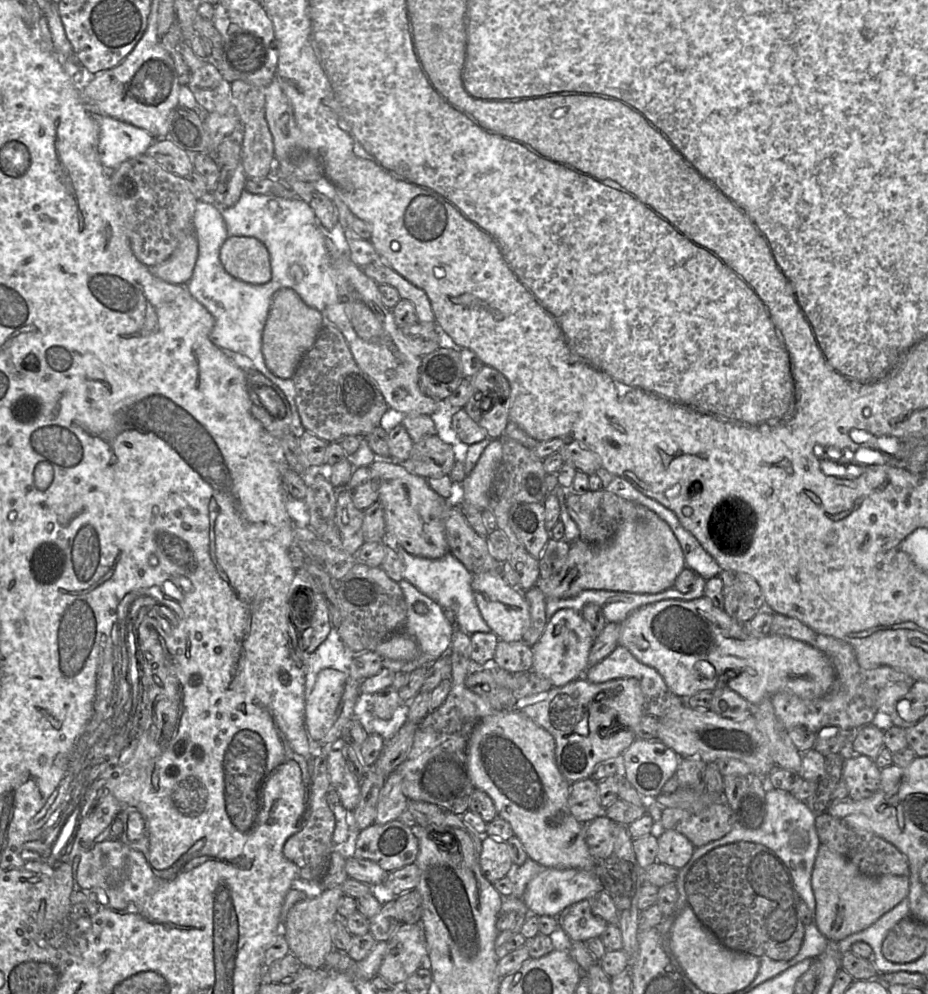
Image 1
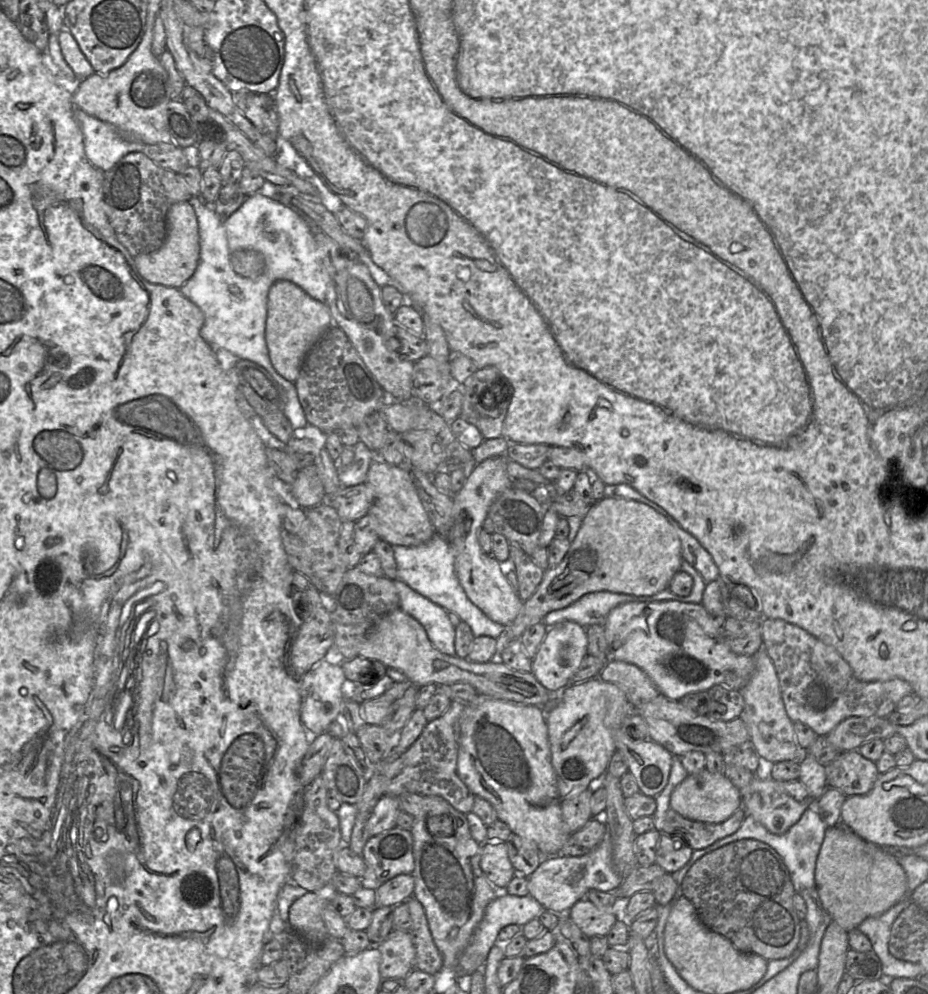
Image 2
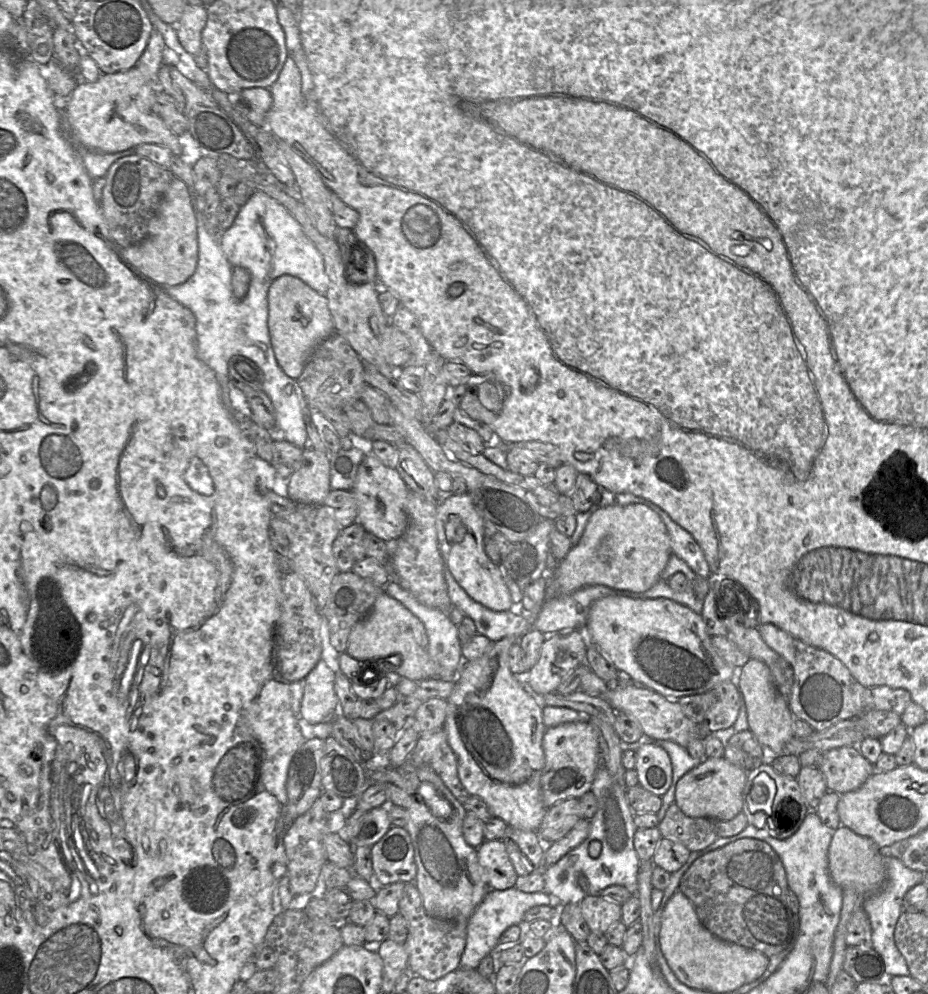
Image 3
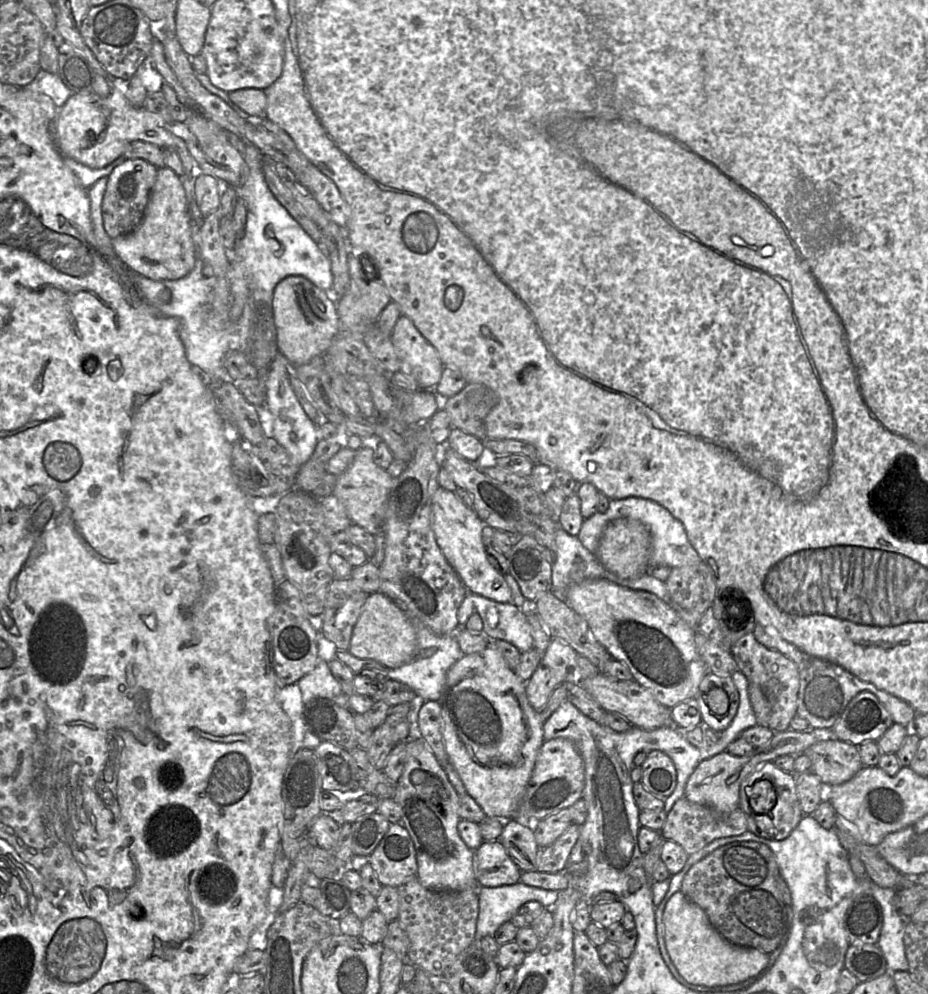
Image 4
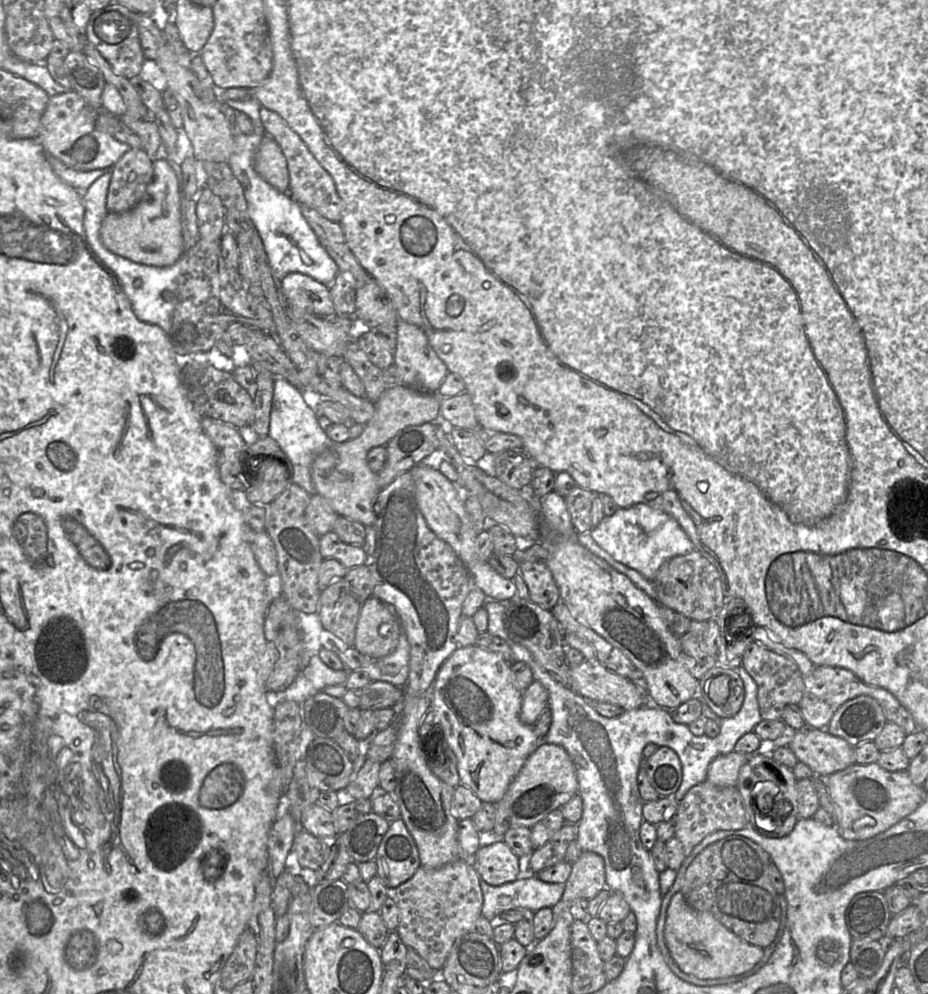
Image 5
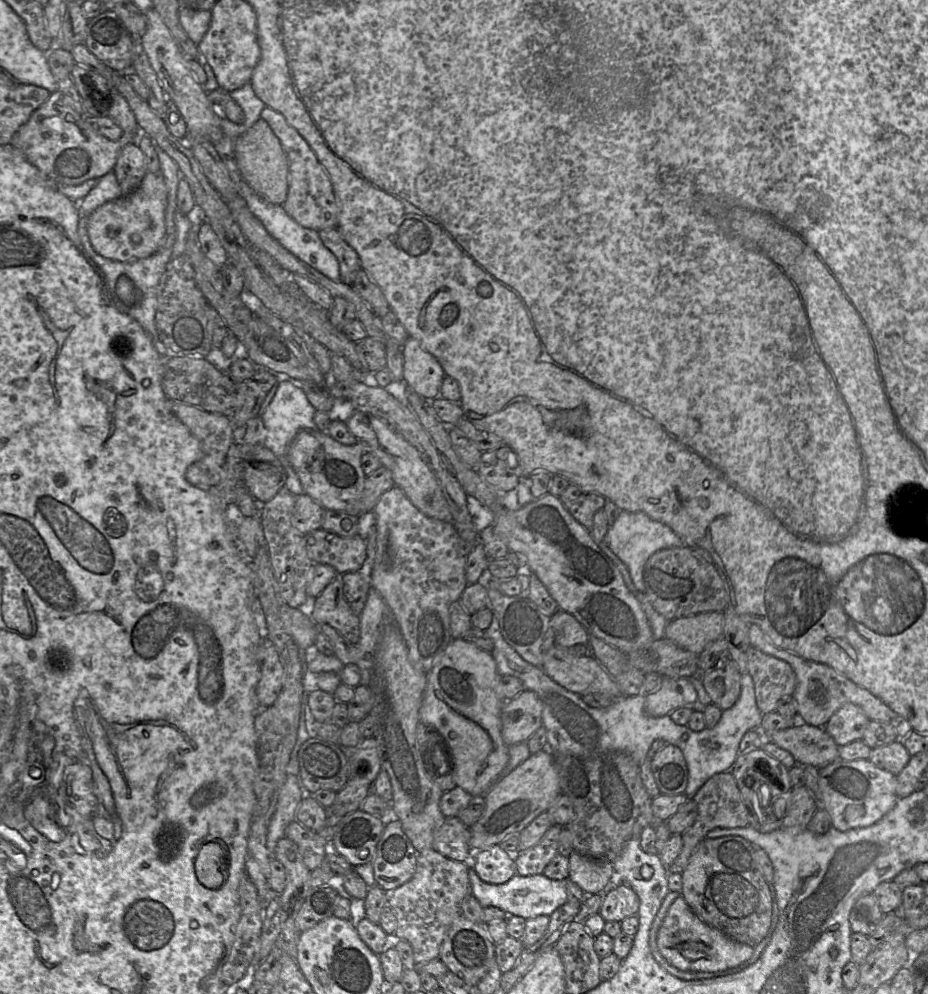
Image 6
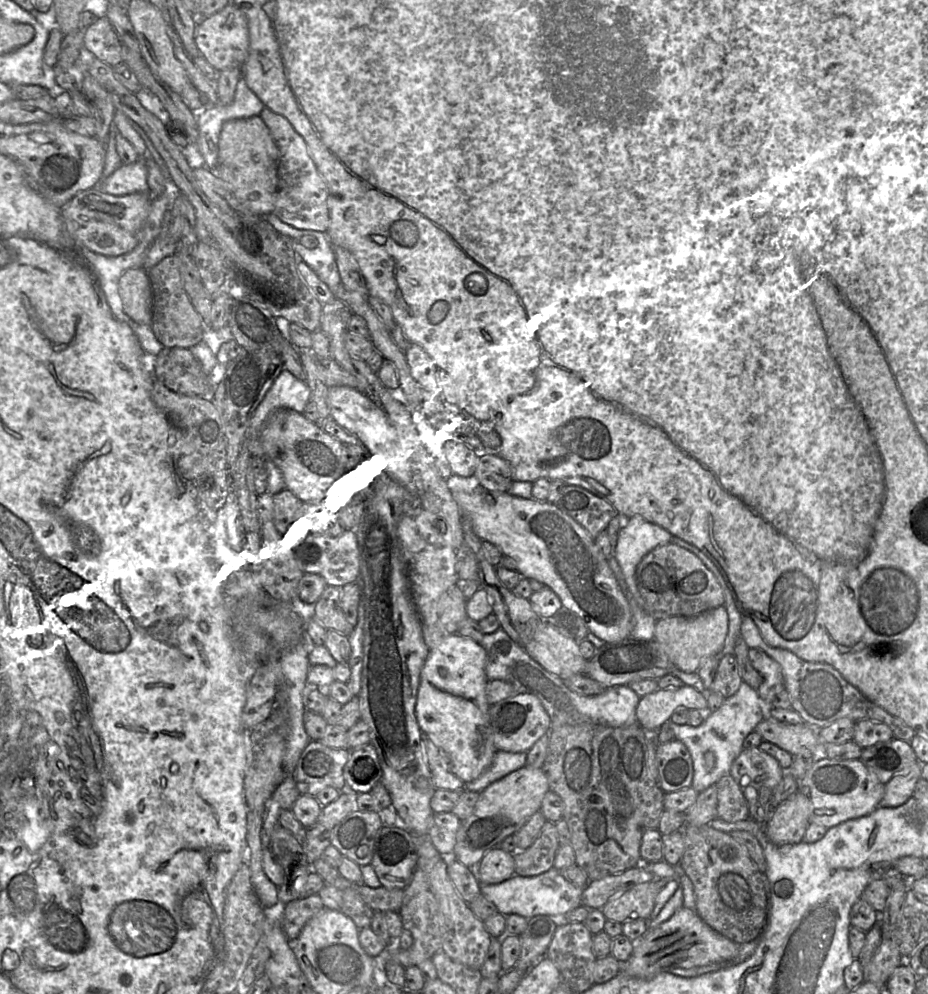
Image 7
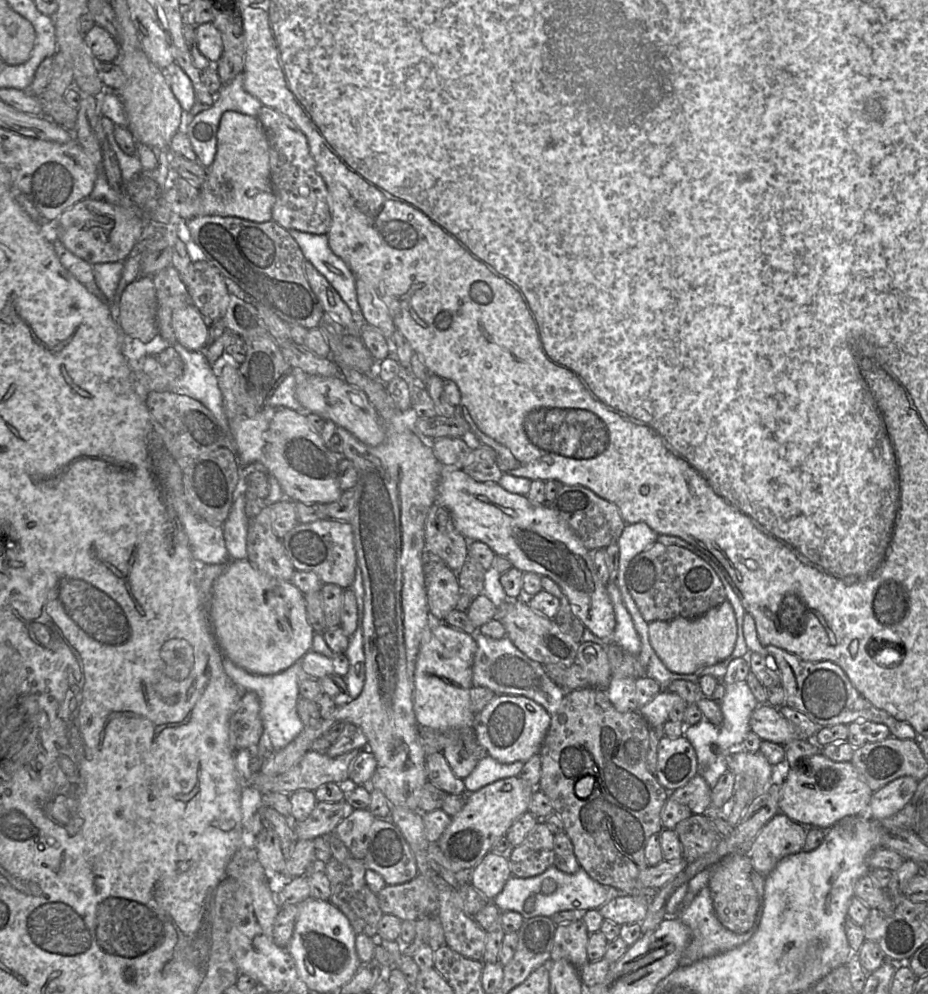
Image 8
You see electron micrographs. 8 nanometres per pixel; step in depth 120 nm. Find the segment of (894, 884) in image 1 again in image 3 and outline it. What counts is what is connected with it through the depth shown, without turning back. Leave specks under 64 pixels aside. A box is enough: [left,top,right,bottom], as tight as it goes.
[828,825,886,895]

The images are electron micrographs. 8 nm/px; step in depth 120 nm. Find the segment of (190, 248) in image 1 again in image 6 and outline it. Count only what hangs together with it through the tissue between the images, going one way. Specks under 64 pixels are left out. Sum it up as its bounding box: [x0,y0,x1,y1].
[87,172,167,262]

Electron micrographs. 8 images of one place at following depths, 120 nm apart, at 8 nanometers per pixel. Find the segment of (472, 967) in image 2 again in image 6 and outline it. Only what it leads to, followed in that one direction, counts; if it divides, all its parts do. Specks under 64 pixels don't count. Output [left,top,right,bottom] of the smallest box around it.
[465,855,568,920]

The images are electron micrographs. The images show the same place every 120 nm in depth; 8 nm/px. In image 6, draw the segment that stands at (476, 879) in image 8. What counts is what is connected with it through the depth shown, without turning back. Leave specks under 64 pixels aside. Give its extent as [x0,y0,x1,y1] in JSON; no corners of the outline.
[474,844,517,884]

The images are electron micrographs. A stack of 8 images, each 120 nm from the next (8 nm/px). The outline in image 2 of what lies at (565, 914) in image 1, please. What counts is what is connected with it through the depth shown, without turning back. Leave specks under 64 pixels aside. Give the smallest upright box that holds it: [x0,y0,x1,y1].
[567,899,617,938]

